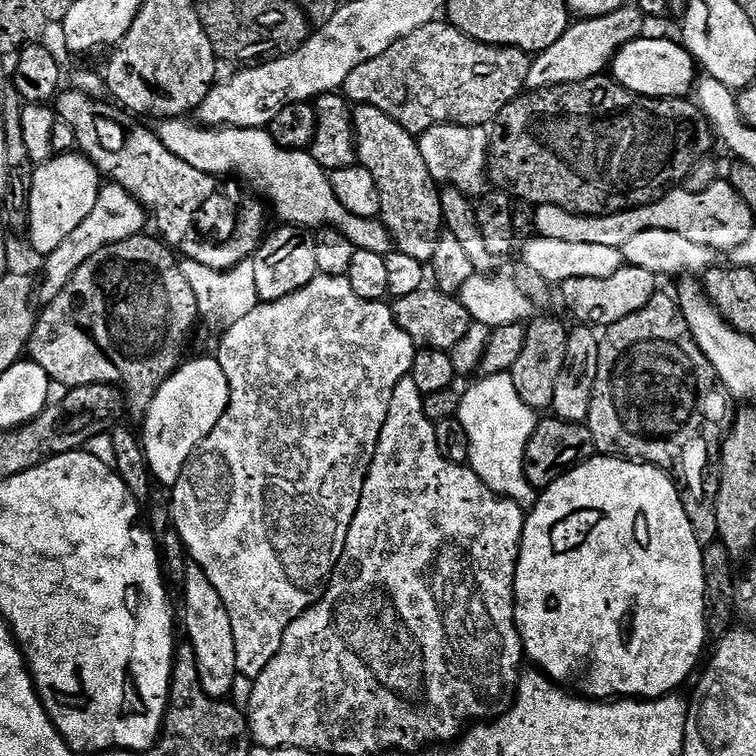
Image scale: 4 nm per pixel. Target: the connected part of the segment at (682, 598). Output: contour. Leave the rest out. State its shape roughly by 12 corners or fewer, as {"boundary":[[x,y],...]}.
{"boundary":[[599,454],[539,493],[524,654],[656,700],[704,652],[676,482]]}

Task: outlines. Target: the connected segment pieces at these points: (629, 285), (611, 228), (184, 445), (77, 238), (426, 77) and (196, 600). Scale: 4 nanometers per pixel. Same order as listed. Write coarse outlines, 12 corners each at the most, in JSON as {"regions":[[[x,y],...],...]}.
{"regions":[[[650,270],[559,285],[577,325],[603,330],[658,295]],[[727,182],[673,190],[612,216],[536,208],[536,232],[623,249],[674,230],[730,254],[750,238],[750,206]],[[219,359],[173,371],[142,417],[157,485],[178,482],[228,409]],[[105,183],[86,222],[43,261],[39,303],[58,298],[78,266],[141,235],[146,209]],[[423,24],[342,92],[413,134],[488,126],[525,91],[521,48]],[[202,569],[184,580],[182,628],[202,690],[231,697],[234,626]]]}

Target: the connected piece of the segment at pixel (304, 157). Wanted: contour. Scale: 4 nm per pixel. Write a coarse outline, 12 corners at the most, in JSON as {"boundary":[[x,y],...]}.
{"boundary":[[161,119],[170,154],[249,180],[285,225],[337,228],[383,256],[378,218],[350,214],[307,151],[262,128]]}

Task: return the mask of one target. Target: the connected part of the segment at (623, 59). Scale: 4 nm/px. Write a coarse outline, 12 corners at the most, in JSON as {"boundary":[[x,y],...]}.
{"boundary":[[643,36],[612,59],[632,93],[685,99],[695,60],[679,41]]}

